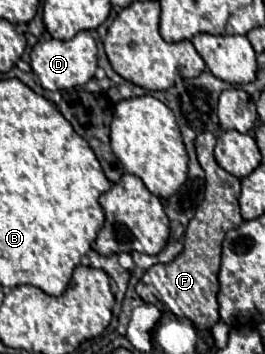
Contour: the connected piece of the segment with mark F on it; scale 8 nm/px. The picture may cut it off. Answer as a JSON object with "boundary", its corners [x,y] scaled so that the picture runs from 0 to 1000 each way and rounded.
{"boundary":[[[774,370],[736,393],[743,449],[781,494],[774,562],[743,585],[736,613],[721,619],[698,653],[698,703],[668,720],[660,737],[589,746],[570,754],[517,799],[517,828],[547,856],[600,867],[604,879],[642,879],[672,895],[702,895],[736,912],[743,929],[796,929],[826,912],[826,754],[834,754],[834,686],[864,647],[894,647],[917,630],[902,602],[902,545],[909,511],[872,489],[842,483],[811,444],[811,381]]]}

